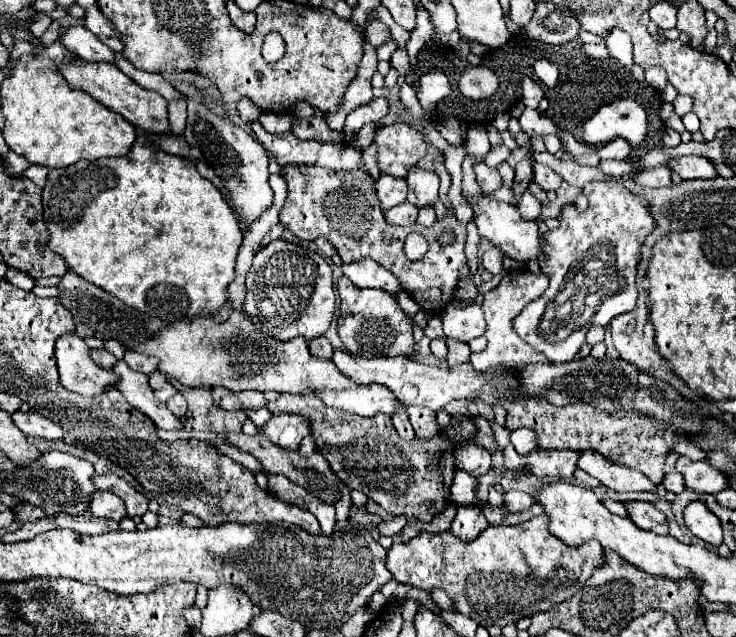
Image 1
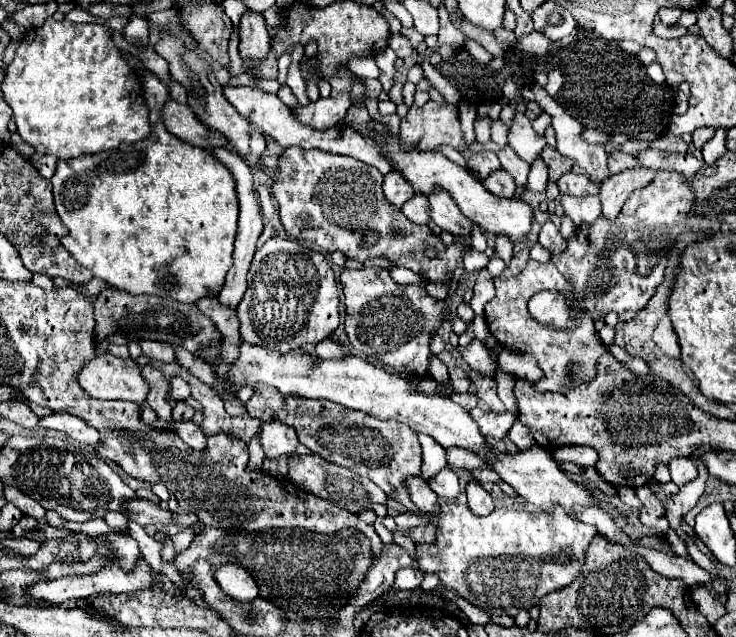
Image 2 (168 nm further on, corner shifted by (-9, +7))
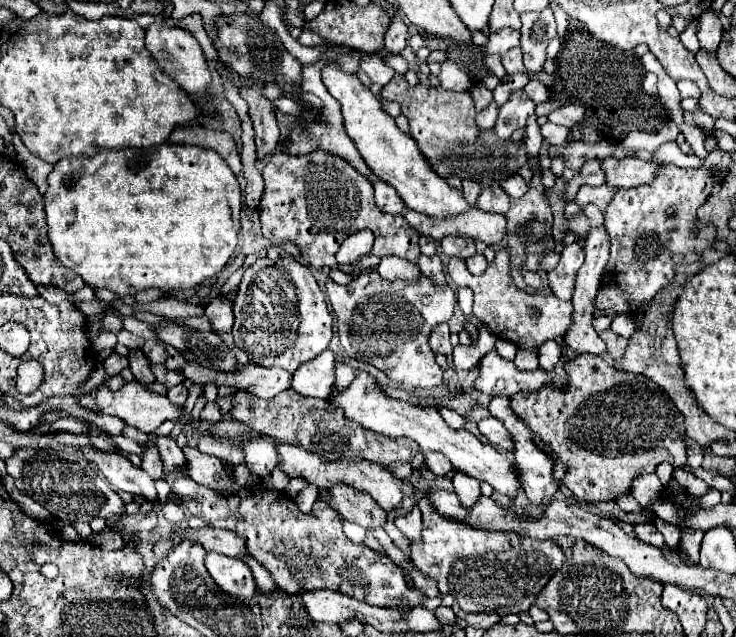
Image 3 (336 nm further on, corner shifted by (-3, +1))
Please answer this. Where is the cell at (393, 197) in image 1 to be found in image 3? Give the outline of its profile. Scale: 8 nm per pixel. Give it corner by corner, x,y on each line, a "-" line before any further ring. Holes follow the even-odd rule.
383,180
373,182
375,188
375,204
381,212
387,214
401,214
405,210
405,204
401,204
401,198
397,196
397,190
391,184
385,184

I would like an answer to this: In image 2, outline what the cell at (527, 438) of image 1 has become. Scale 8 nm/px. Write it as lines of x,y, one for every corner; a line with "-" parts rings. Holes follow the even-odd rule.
519,420
509,428
507,436
509,436
509,440
511,440
519,450
527,450
531,444
535,444
531,430
529,430
525,424
521,424

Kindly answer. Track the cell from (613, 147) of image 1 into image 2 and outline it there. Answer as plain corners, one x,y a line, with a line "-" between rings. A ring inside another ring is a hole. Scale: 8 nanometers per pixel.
666,133
659,140
651,142
651,148
661,148
661,150
669,150
669,152
689,152
689,144
685,144
680,137
671,133

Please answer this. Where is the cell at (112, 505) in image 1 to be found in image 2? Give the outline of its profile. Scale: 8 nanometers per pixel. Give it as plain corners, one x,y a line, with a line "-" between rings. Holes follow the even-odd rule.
141,498
127,502
127,504
131,504
131,508
129,508
131,518
141,526
173,524
173,512
167,510
167,508
161,508
159,504
153,504
153,502
147,502
147,500
141,500

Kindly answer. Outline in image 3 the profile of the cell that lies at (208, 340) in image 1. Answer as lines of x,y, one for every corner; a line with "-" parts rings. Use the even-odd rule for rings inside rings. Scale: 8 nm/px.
357,370
355,380
349,384
349,388
335,390
335,394
331,394
327,398
327,402
331,408
341,408
345,418
357,420
359,424
363,424
369,430
375,430
375,432
391,436
391,438
407,436
407,438
415,440
421,446
423,454
427,454
427,452
445,454
457,470
461,470
481,482
491,484
497,492
501,492
509,498
515,498
517,492
523,488
521,480
519,480
519,472
515,470
515,466
509,462
509,458
505,454
497,452
491,444
483,444
479,438
475,438
471,432
463,430
463,428
453,430
451,426
447,426
447,422
443,420
439,410
433,406
419,406
419,404
413,404
407,400
397,400
397,398
387,396
381,390
379,382
365,370

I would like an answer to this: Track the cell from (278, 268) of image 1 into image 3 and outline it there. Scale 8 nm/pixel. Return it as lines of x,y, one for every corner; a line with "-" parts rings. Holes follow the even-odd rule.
283,256
271,264
269,258
257,258
239,284
233,300
233,338
251,362
261,366
281,366
295,372
301,364
319,356
331,342
333,318
309,266
299,264
293,256

